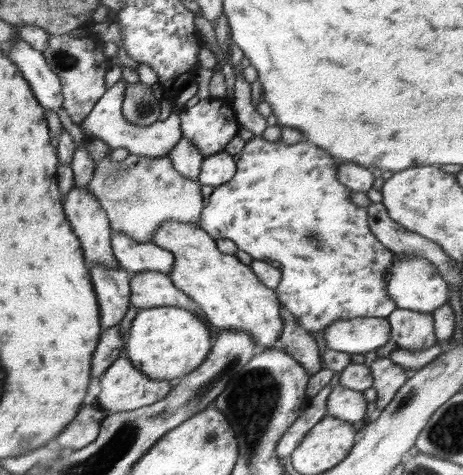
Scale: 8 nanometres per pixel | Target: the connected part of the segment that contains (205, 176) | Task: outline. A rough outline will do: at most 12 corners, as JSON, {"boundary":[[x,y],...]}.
{"boundary":[[225,150],[203,158],[200,184],[218,187],[236,174]]}

